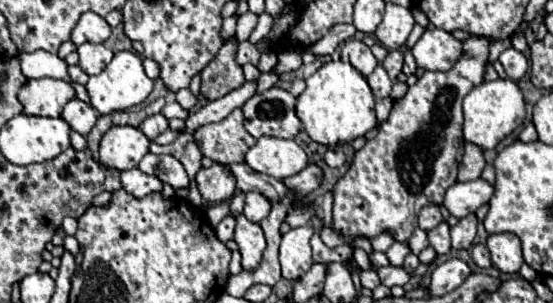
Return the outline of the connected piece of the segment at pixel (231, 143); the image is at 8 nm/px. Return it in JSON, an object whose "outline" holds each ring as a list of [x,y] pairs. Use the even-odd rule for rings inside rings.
{"outline":[[[240,108],[220,122],[200,126],[194,132],[194,138],[200,152],[220,164],[244,162],[246,150],[256,144],[256,138],[244,130],[244,116]]]}

